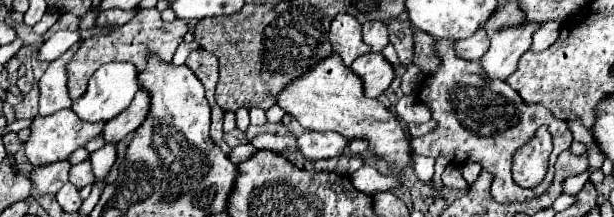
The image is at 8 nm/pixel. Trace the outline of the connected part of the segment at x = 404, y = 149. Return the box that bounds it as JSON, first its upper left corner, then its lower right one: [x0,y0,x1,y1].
[276,53,410,169]

